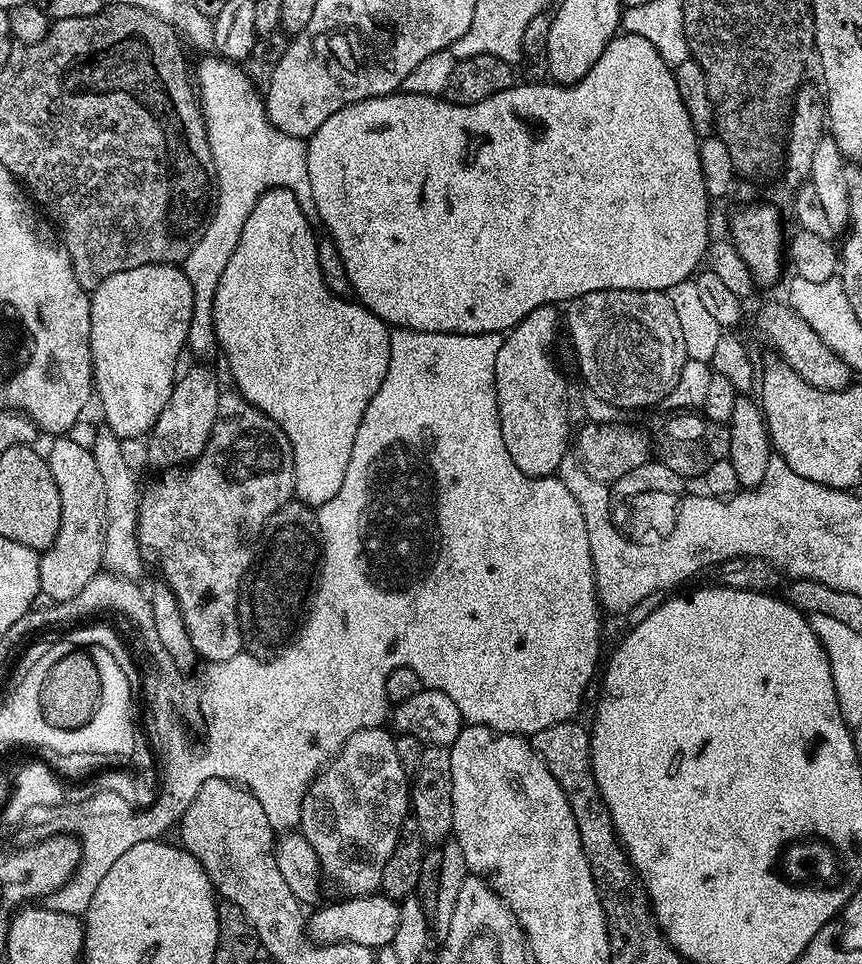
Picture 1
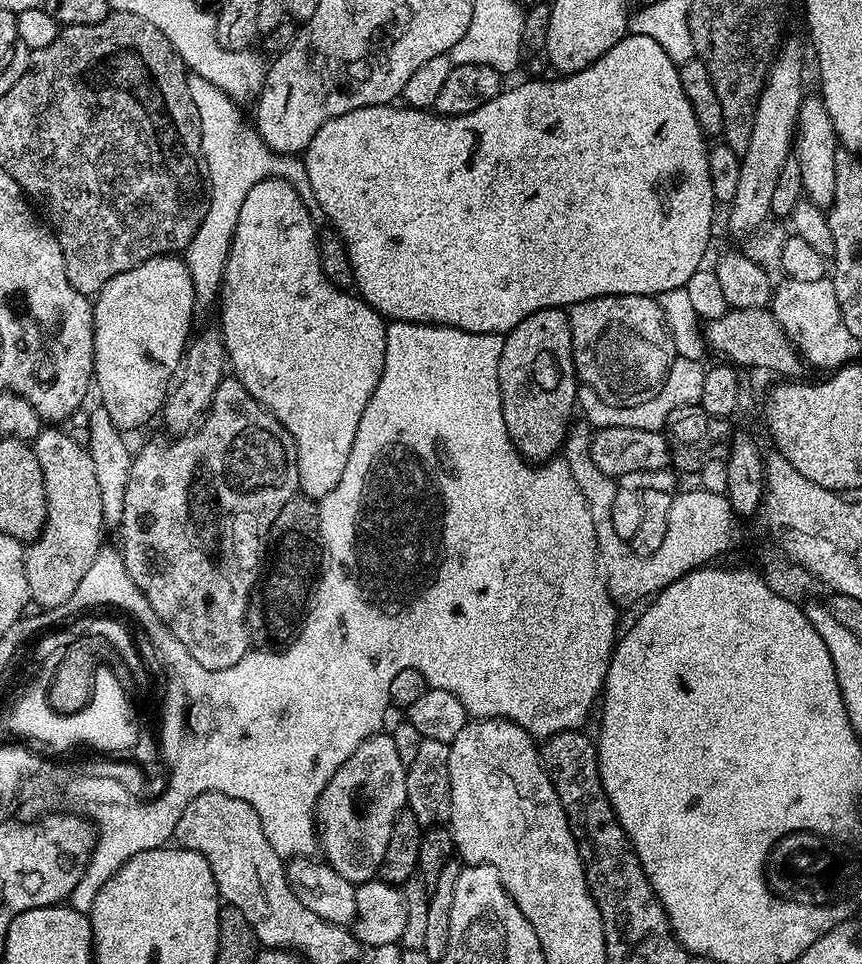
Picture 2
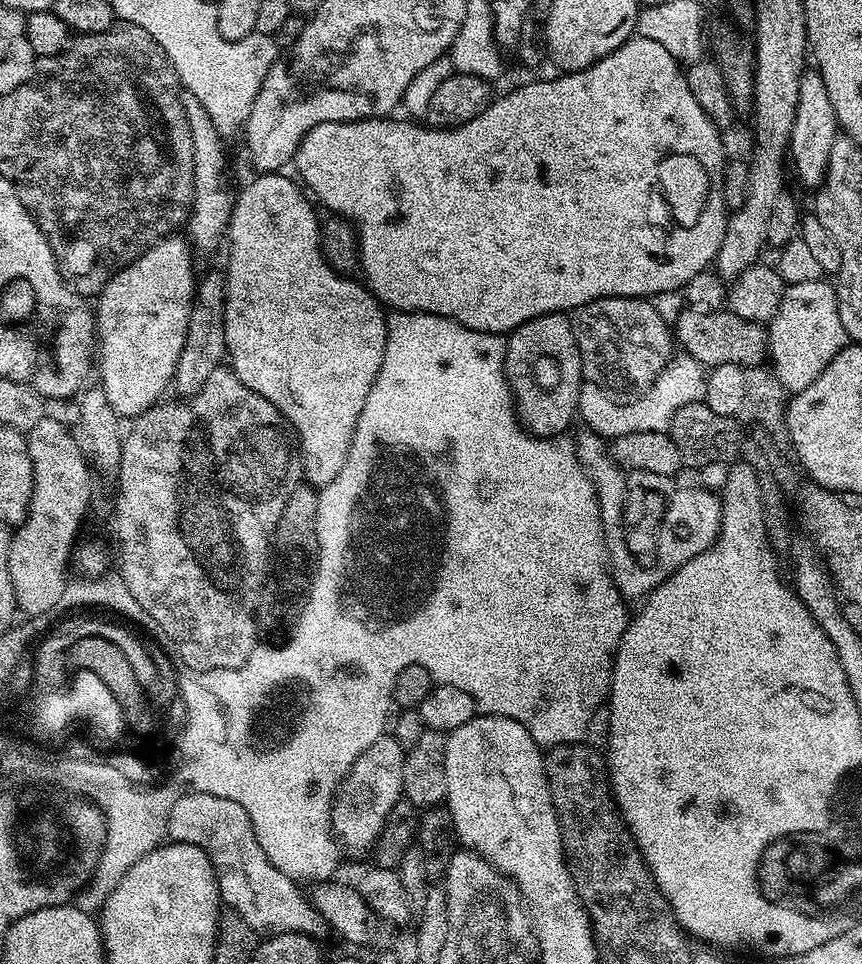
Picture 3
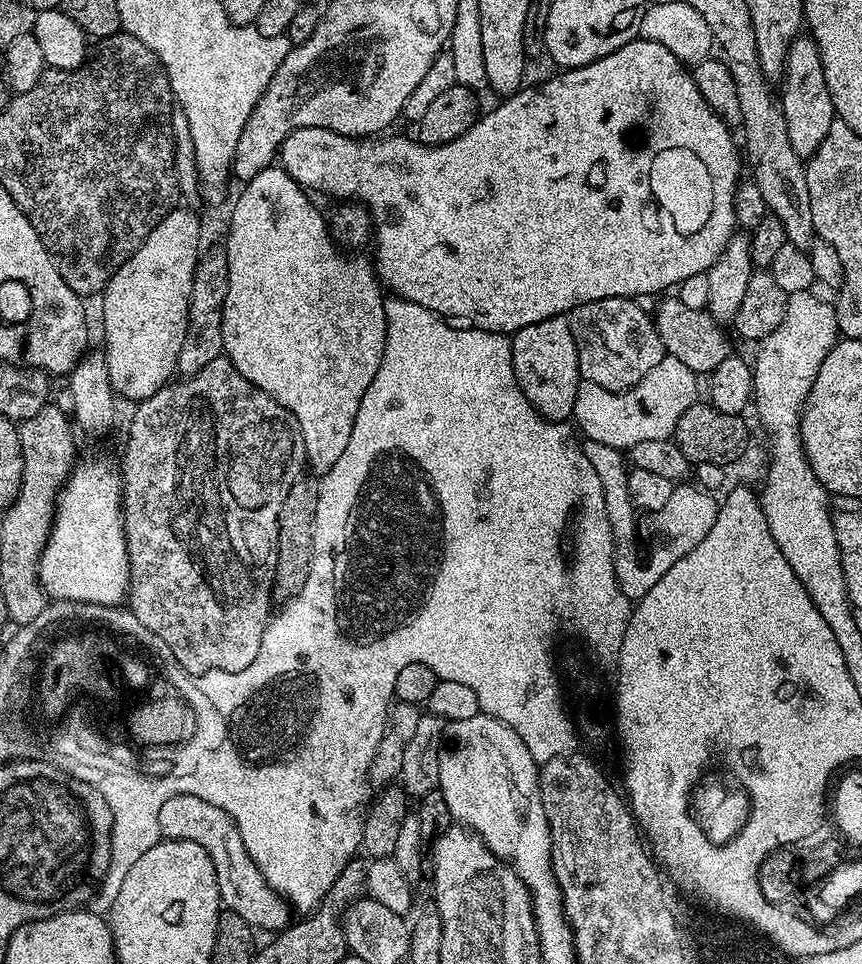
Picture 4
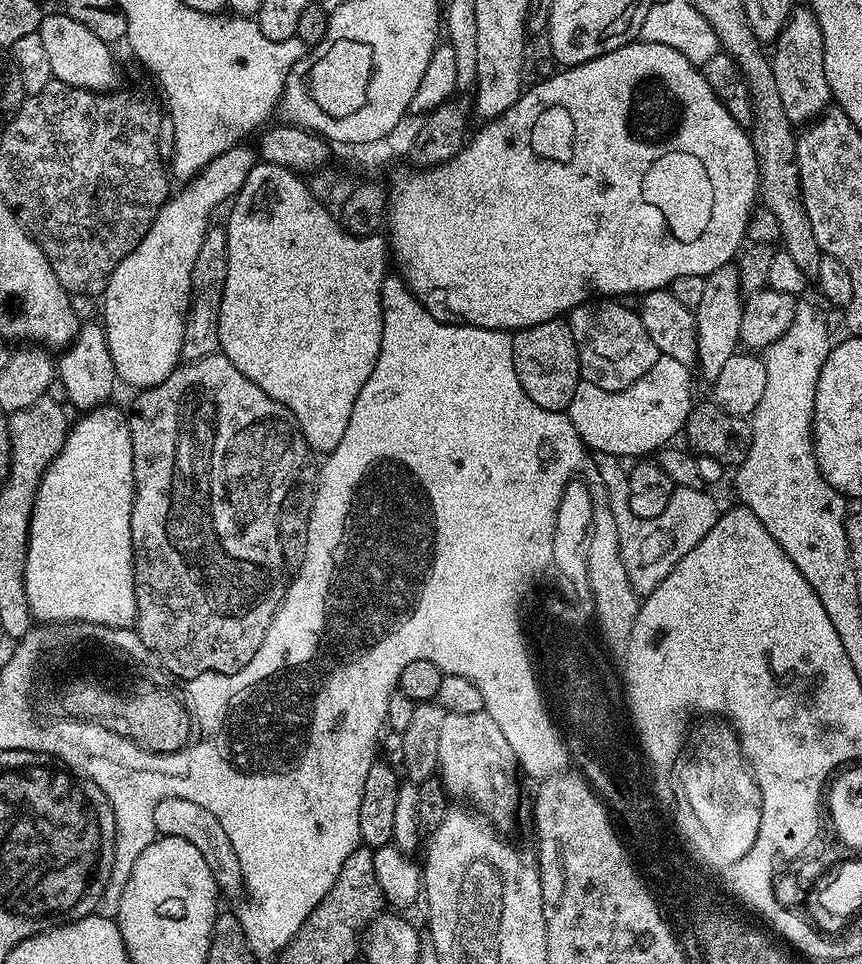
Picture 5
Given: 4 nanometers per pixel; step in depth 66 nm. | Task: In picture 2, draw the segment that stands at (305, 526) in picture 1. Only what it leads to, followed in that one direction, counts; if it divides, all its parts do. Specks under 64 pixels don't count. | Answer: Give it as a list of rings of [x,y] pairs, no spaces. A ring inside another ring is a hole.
[[[297,494],[290,502],[282,506],[278,518],[268,531],[267,543],[276,553],[267,557],[263,565],[260,578],[252,589],[252,596],[248,600],[248,634],[251,643],[256,646],[284,646],[295,640],[305,615],[310,607],[310,597],[318,583],[322,571],[322,545],[320,543],[320,509],[317,501]]]

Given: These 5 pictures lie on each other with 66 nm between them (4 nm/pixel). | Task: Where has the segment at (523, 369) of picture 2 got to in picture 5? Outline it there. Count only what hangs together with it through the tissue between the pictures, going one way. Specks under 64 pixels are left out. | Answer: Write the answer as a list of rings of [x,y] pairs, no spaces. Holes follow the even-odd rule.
[[[567,319],[547,320],[538,326],[519,329],[512,336],[512,349],[518,382],[522,382],[522,390],[526,390],[528,397],[551,412],[567,410],[582,379],[580,355]]]

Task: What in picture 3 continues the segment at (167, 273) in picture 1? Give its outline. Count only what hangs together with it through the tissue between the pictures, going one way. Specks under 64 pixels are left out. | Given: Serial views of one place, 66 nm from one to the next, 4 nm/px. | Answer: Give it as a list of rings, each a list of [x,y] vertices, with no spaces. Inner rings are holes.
[[[183,235],[165,236],[118,274],[114,274],[114,278],[110,278],[108,285],[98,293],[97,304],[94,304],[98,333],[98,376],[100,372],[98,384],[104,389],[106,398],[110,398],[110,406],[114,406],[117,416],[121,418],[135,418],[161,403],[163,396],[160,395],[176,379],[178,354],[182,354],[182,342],[186,342],[186,326],[190,322],[192,297],[196,291],[197,277],[192,276],[192,256],[193,249]]]

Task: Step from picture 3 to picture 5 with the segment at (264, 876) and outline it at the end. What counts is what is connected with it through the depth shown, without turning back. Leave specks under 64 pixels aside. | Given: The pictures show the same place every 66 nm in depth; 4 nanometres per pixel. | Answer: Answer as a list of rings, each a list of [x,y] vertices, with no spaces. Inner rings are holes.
[[[164,796],[162,802],[154,806],[154,826],[160,836],[177,836],[192,843],[202,853],[202,858],[206,858],[206,866],[210,866],[210,874],[214,874],[214,882],[221,893],[241,891],[244,879],[240,873],[238,854],[234,854],[234,846],[230,846],[230,838],[226,836],[226,830],[222,830],[222,822],[218,822],[218,818],[214,818],[206,806],[198,806],[197,802],[187,801],[182,796]]]

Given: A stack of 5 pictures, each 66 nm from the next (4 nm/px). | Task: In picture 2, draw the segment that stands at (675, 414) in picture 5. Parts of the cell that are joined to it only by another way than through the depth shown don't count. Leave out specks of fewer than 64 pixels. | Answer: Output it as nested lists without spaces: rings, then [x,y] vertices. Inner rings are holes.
[[[677,356],[673,360],[658,394],[654,394],[654,398],[642,402],[636,408],[634,406],[626,406],[625,408],[610,406],[606,402],[602,402],[602,398],[598,398],[598,394],[594,394],[594,390],[585,384],[580,384],[576,389],[576,408],[579,415],[587,420],[593,429],[630,426],[638,430],[659,432],[667,425],[670,414],[674,414],[674,410],[699,405],[702,398],[702,378],[705,371],[705,365],[701,361],[691,361],[690,358]]]

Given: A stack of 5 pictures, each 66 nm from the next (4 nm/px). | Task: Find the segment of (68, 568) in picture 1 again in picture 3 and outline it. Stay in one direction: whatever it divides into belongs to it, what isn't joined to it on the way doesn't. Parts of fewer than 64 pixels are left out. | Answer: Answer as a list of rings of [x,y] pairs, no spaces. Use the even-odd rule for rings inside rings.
[[[52,414],[45,415],[38,426],[28,433],[28,449],[30,462],[34,466],[34,490],[32,504],[28,508],[28,516],[11,533],[8,541],[8,569],[10,582],[14,586],[16,607],[25,617],[46,615],[51,607],[58,602],[62,592],[70,581],[68,563],[73,563],[72,547],[76,544],[76,535],[84,524],[84,515],[92,504],[92,472],[89,457],[82,447],[81,441],[72,437],[72,432],[60,420],[55,420]]]

